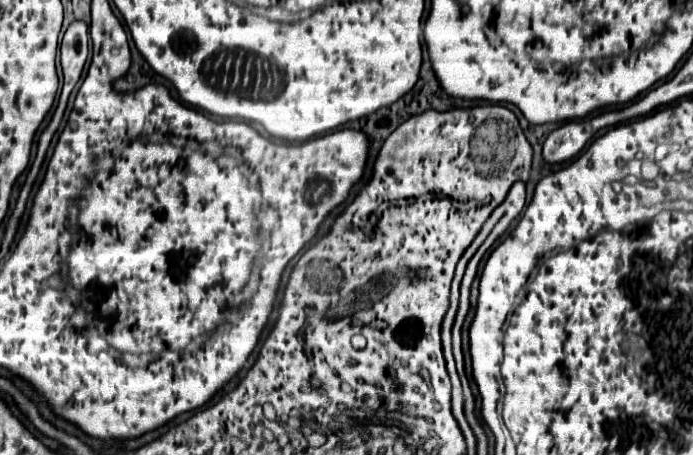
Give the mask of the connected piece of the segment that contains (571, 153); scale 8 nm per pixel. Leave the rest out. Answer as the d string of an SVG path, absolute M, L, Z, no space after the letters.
M588 118L582 122L566 122L552 130L544 142L544 160L550 164L564 162L582 152L588 144Z

